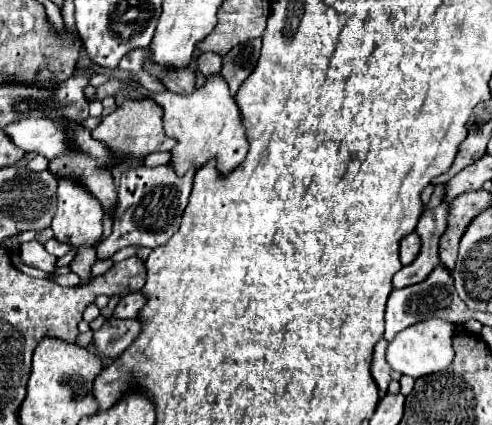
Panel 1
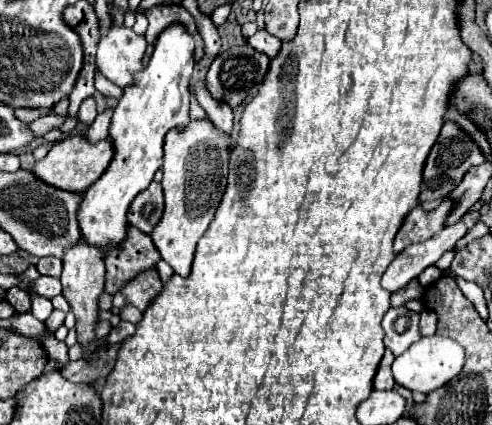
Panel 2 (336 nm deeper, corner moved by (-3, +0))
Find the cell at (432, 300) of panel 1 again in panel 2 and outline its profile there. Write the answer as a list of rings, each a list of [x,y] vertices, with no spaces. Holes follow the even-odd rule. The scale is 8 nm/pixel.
[[[404,306],[390,308],[386,312],[386,316],[382,318],[384,346],[390,348],[394,356],[400,356],[420,338],[418,320],[420,320],[420,314],[410,312]]]

